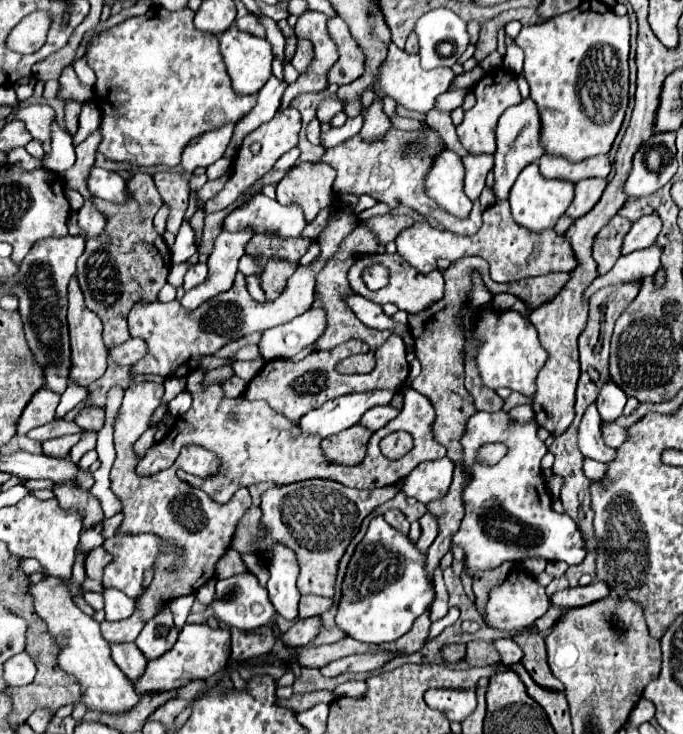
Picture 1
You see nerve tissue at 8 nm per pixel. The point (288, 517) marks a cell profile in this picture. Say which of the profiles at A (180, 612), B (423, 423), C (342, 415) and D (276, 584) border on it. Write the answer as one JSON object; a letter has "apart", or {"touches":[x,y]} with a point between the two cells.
{"A":"apart","B":{"touches":[338,482]},"C":"apart","D":{"touches":[296,561]}}

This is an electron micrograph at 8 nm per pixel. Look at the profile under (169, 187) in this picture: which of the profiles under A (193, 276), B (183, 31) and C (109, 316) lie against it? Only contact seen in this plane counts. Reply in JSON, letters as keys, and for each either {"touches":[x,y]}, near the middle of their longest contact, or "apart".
{"A":"apart","B":{"touches":[165,168]},"C":{"touches":[156,188]}}

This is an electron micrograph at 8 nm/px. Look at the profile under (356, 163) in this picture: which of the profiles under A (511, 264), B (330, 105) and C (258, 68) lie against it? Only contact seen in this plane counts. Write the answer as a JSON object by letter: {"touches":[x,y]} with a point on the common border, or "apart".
{"A":{"touches":[460,233]},"B":"apart","C":"apart"}

